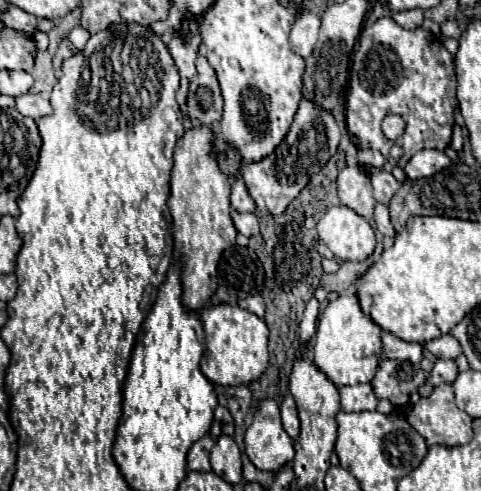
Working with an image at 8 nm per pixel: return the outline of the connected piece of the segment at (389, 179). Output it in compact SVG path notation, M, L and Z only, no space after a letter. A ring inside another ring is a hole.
M377 172L377 174L371 174L371 182L373 182L373 196L377 202L381 204L389 204L389 200L393 198L393 194L401 188L401 184L393 178L393 174L389 172Z

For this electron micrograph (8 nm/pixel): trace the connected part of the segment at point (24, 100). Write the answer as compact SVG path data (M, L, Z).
M23 94L17 98L17 110L23 112L23 116L31 116L33 120L39 120L43 116L49 116L53 112L47 98L39 94Z

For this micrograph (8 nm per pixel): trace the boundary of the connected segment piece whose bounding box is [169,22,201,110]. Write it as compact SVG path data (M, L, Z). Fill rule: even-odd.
M191 22L191 34L193 34L191 44L185 44L181 36L173 38L169 44L169 52L171 52L173 62L181 76L181 88L177 90L177 102L179 102L181 110L185 110L185 104L187 104L187 88L189 88L191 78L195 76L195 58L197 58L197 50L201 44L197 22Z

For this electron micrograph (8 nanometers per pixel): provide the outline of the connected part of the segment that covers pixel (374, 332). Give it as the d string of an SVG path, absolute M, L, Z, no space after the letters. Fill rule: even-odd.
M357 294L339 296L337 300L327 304L327 308L323 310L319 318L315 346L313 346L313 360L337 386L369 382L375 376L375 370L381 362L381 354L383 354L381 336L383 334L385 332L381 330L381 326L377 326L361 310Z

